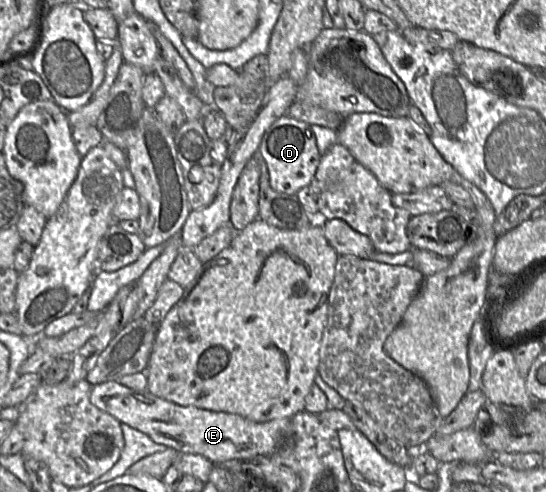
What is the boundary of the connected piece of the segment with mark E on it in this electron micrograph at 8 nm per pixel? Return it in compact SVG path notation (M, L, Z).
M118 381L92 386L89 398L98 409L120 423L145 433L155 443L179 453L202 455L213 464L233 459L248 460L260 455L270 456L290 437L292 431L292 418L254 422L238 414L180 406L156 397L147 389L136 391Z

